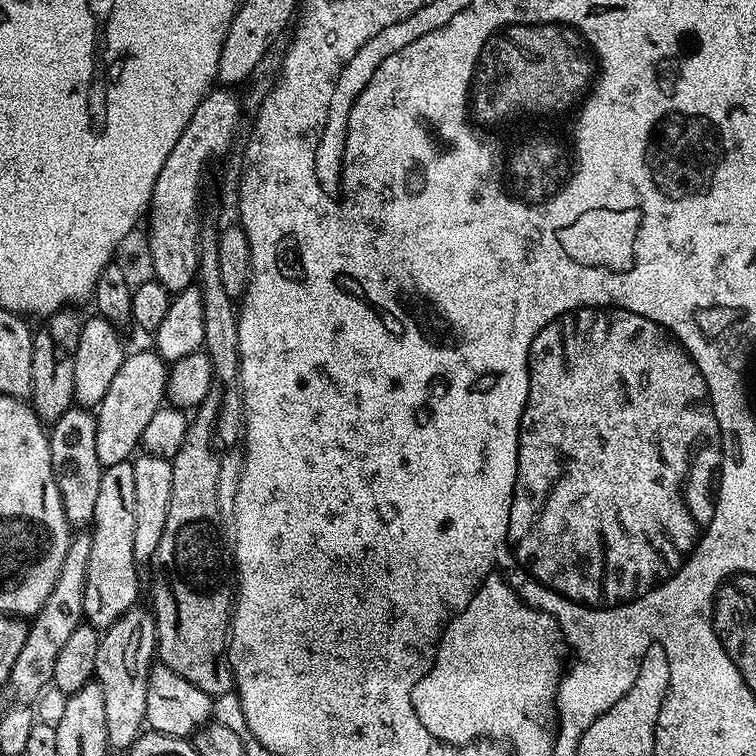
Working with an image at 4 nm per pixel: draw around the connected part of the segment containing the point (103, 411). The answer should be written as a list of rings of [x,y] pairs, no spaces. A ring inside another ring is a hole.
[[[155,351],[129,353],[125,357],[94,414],[98,462],[105,468],[129,459],[140,448],[142,430],[146,430],[151,415],[155,414],[165,401],[168,373],[167,363]]]

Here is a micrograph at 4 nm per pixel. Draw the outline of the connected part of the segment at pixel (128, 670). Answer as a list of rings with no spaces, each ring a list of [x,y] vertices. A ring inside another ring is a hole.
[[[137,606],[126,610],[109,628],[103,629],[98,642],[98,654],[94,657],[94,680],[102,690],[102,699],[106,706],[106,738],[109,749],[127,750],[146,728],[146,710],[148,709],[148,689],[146,681],[150,667],[148,655],[157,651],[156,617],[147,607]]]

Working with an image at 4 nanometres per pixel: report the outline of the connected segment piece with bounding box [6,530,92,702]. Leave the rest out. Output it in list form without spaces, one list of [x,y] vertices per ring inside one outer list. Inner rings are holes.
[[[88,530],[75,533],[66,550],[66,558],[62,561],[62,570],[58,574],[58,582],[54,582],[54,590],[50,590],[50,598],[42,606],[40,613],[31,621],[26,646],[18,654],[14,662],[14,670],[10,670],[7,691],[12,691],[13,701],[32,702],[36,695],[51,685],[54,674],[54,662],[58,662],[58,650],[66,643],[66,638],[74,634],[74,630],[84,620],[84,587],[86,586],[86,566],[90,562],[90,546],[92,534]]]

